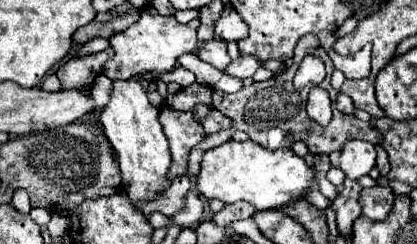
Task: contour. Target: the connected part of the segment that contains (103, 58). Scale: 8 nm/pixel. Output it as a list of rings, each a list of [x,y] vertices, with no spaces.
[[[104,50],[98,54],[90,54],[84,58],[70,58],[66,64],[62,64],[56,72],[60,84],[64,90],[78,90],[84,96],[90,96],[90,86],[100,76],[104,64],[112,58],[112,50]]]

